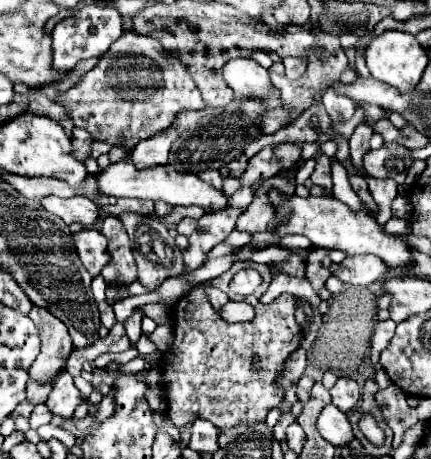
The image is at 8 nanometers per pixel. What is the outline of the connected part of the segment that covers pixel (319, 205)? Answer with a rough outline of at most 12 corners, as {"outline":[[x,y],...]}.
{"outline":[[283,198],[275,236],[303,234],[315,248],[375,254],[409,266],[411,246],[361,208],[335,198]]}

